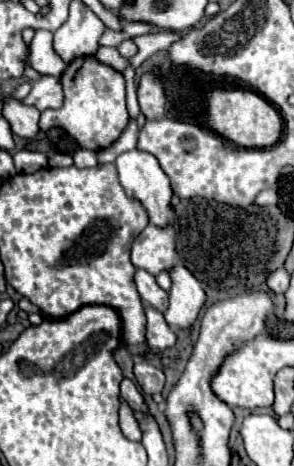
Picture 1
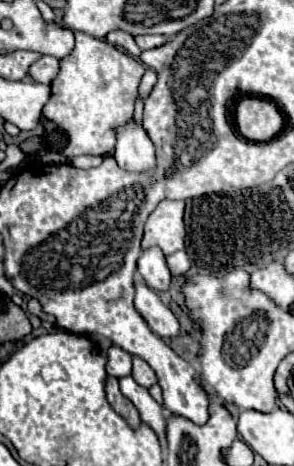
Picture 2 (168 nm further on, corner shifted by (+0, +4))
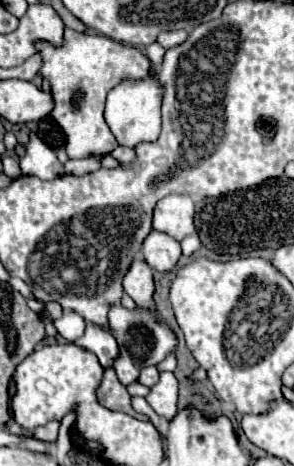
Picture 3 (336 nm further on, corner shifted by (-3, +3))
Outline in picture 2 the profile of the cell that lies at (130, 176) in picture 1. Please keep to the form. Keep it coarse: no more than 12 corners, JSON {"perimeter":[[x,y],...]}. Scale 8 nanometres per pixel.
{"perimeter":[[134,120],[118,128],[114,158],[128,172],[156,168],[154,144]]}

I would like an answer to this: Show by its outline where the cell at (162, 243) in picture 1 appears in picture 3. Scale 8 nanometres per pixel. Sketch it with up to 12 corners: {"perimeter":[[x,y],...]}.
{"perimeter":[[167,195],[153,227],[183,241],[195,231],[189,195]]}

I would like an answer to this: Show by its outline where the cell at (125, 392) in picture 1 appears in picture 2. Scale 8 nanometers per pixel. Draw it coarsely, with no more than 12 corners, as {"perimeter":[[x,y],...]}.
{"perimeter":[[122,348],[108,350],[106,372],[116,378],[132,374],[132,356]]}

